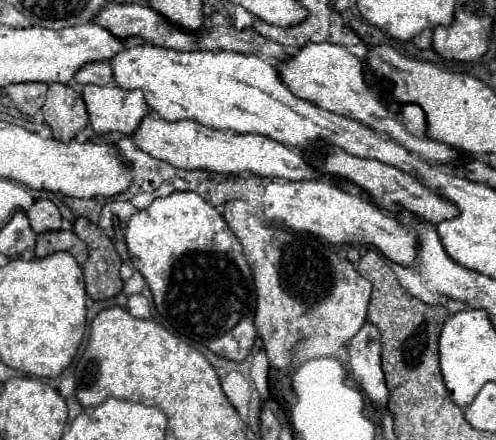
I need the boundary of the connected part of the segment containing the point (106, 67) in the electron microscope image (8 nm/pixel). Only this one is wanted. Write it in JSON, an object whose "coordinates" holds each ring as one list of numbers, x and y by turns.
{"coordinates":[[108,60,88,62,88,64,84,64,84,66,76,72,74,80,80,82,80,84,100,84,100,86,114,84,114,78,112,78,112,66,110,66]]}

